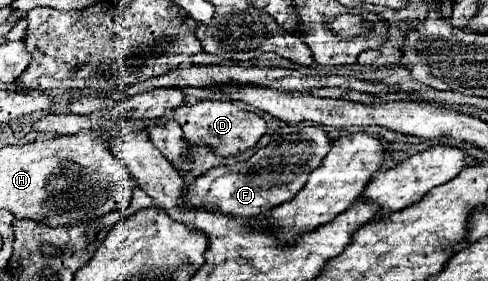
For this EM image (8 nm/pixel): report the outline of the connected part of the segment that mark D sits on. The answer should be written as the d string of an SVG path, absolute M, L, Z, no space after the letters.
M198 101L194 105L180 105L172 117L180 123L184 139L194 145L208 145L222 157L238 155L256 145L256 141L268 133L264 119L248 109L240 109L230 101Z

